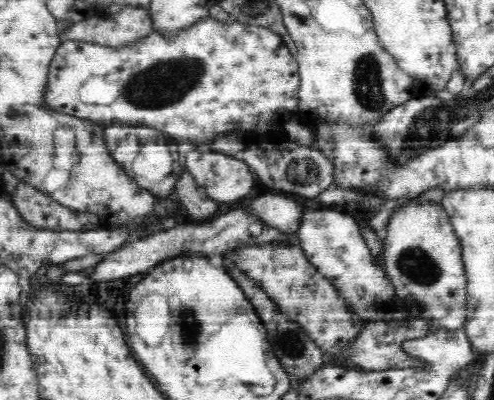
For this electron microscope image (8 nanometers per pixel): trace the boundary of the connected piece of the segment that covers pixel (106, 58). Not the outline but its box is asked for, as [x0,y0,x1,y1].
[46,16,300,144]

